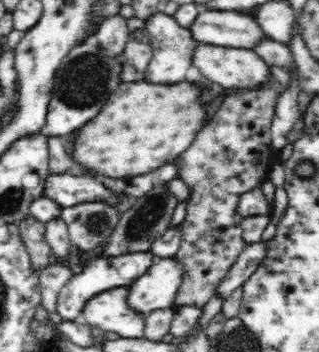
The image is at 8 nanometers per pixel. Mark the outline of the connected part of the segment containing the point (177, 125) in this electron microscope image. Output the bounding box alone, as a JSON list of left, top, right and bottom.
[72,79,205,180]

